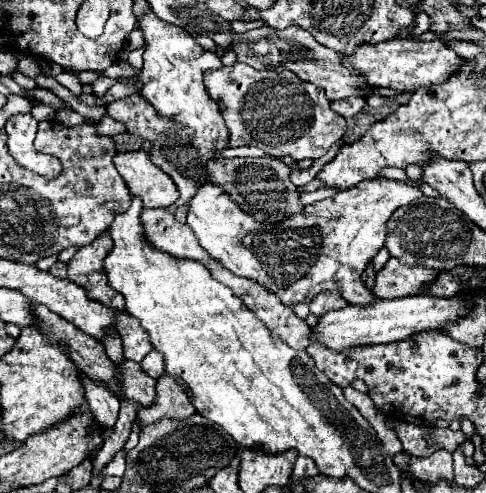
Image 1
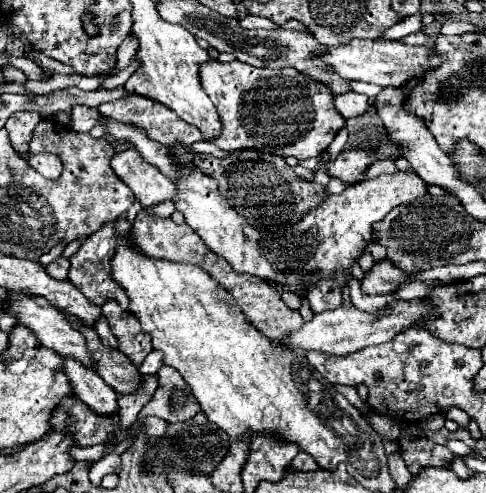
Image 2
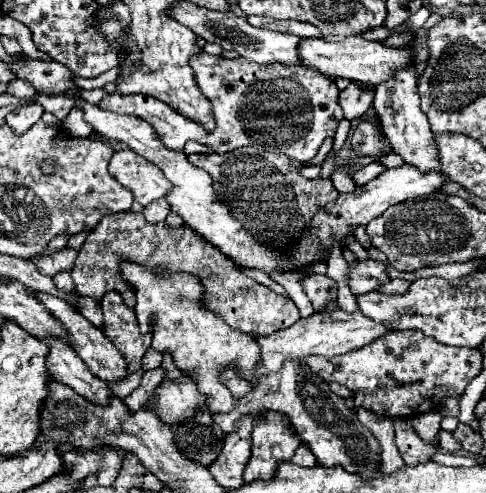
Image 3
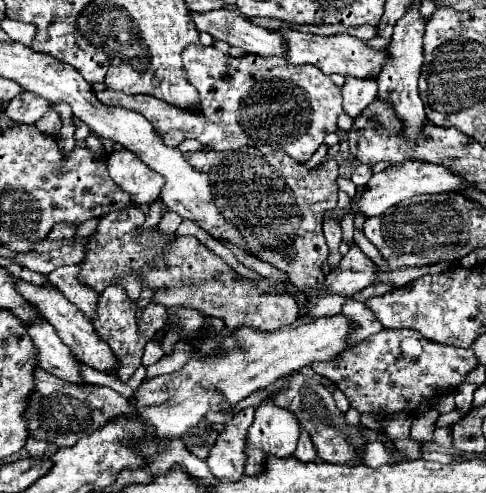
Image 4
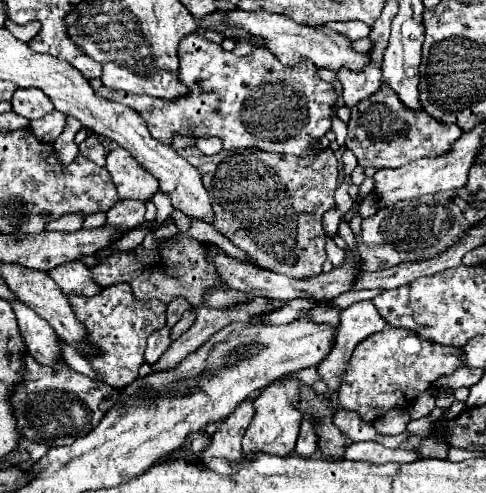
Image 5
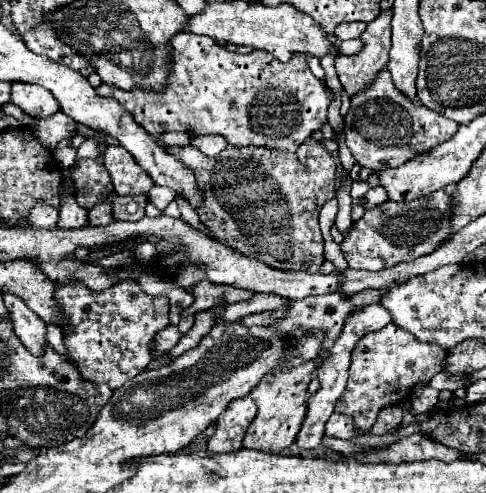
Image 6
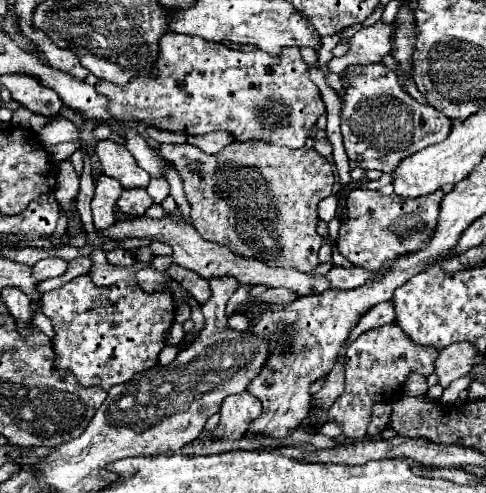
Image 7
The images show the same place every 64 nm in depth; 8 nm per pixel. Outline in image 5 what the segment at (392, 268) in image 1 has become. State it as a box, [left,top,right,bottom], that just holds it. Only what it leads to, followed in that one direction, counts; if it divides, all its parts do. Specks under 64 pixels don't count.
[204,244,360,300]

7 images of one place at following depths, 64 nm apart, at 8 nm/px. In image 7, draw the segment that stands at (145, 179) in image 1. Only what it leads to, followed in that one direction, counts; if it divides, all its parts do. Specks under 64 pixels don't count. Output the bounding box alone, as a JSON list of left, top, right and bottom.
[96,140,148,188]

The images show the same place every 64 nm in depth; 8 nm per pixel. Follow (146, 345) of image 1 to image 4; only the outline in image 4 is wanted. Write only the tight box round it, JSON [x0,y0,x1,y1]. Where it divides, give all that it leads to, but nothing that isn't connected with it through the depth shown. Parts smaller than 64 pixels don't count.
[90,286,148,382]

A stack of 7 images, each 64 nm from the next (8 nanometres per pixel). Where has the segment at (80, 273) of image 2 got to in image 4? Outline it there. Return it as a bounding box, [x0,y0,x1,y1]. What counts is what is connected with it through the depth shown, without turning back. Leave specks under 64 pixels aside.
[80,204,298,330]

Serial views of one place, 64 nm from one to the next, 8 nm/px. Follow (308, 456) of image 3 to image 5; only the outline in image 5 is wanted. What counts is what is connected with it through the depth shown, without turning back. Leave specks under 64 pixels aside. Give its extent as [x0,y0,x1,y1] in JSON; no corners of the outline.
[296,418,318,456]

